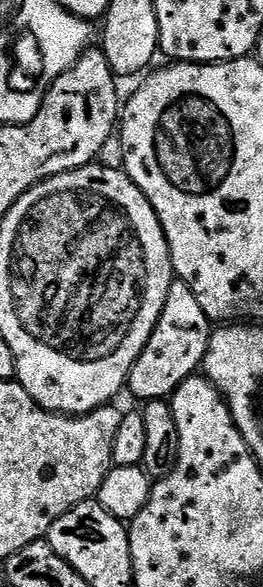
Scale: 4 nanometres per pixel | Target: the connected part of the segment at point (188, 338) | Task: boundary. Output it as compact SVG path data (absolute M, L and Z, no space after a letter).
M173 280L162 307L162 315L142 355L138 355L128 373L127 392L132 392L140 403L171 398L173 391L203 366L213 332L213 322L208 320L206 311L202 311L198 299L194 299L194 291L190 291L184 281Z

